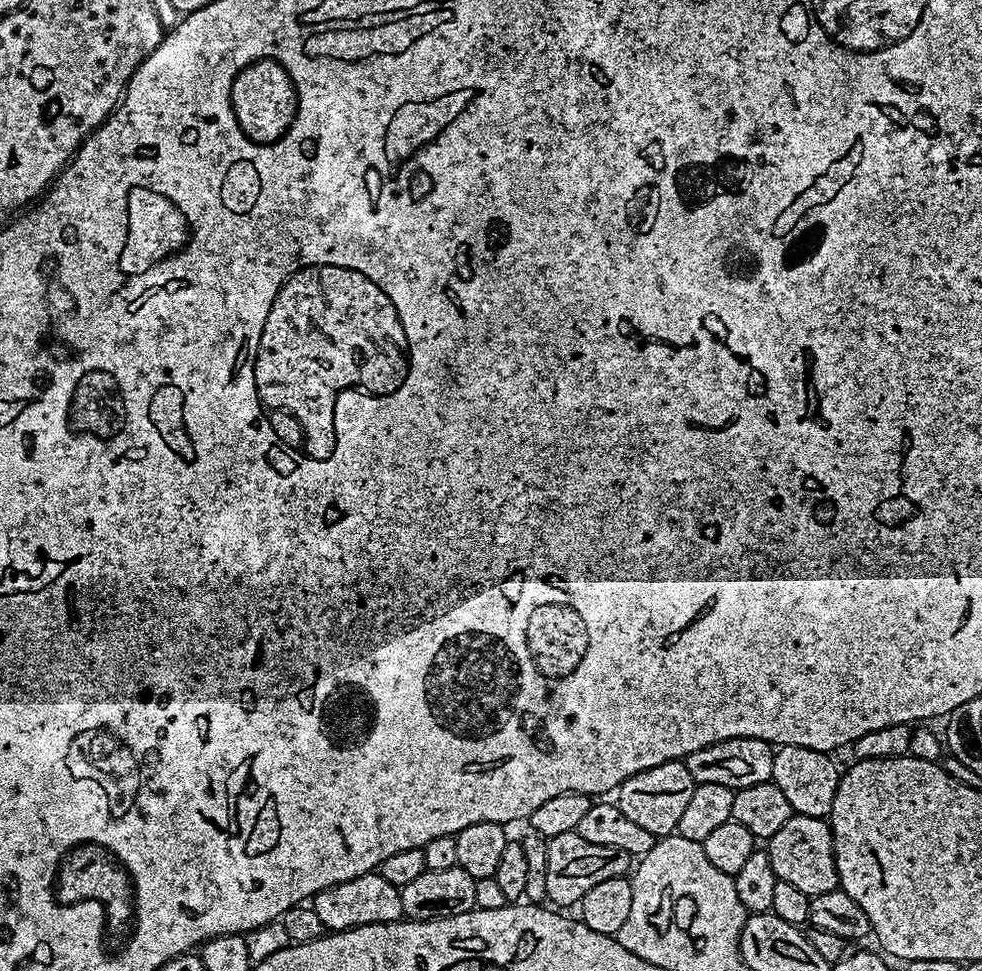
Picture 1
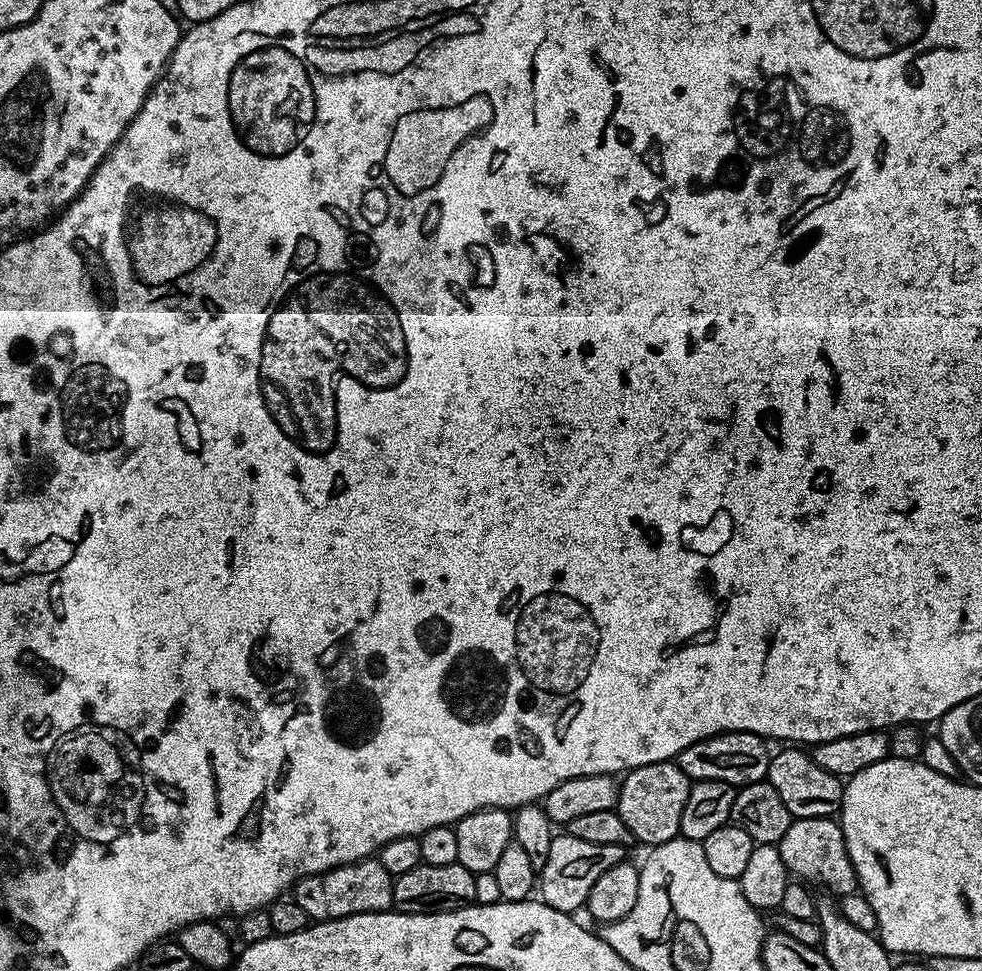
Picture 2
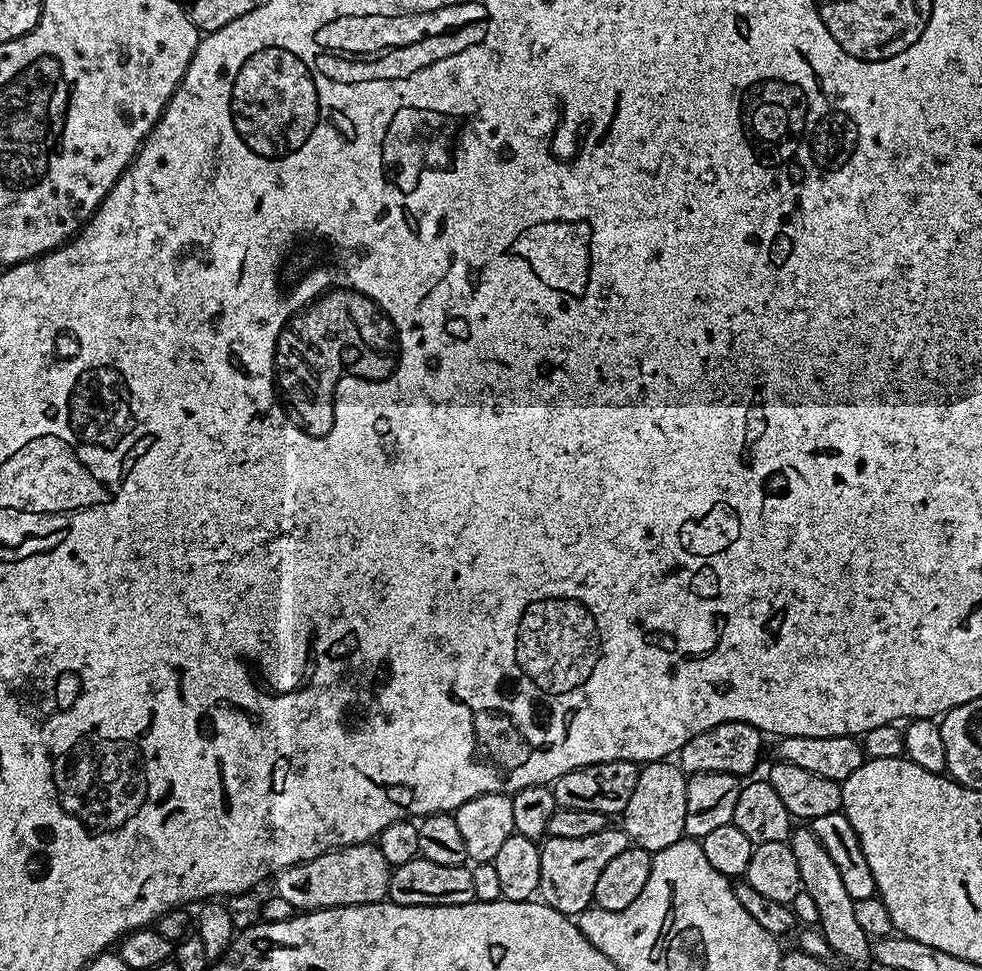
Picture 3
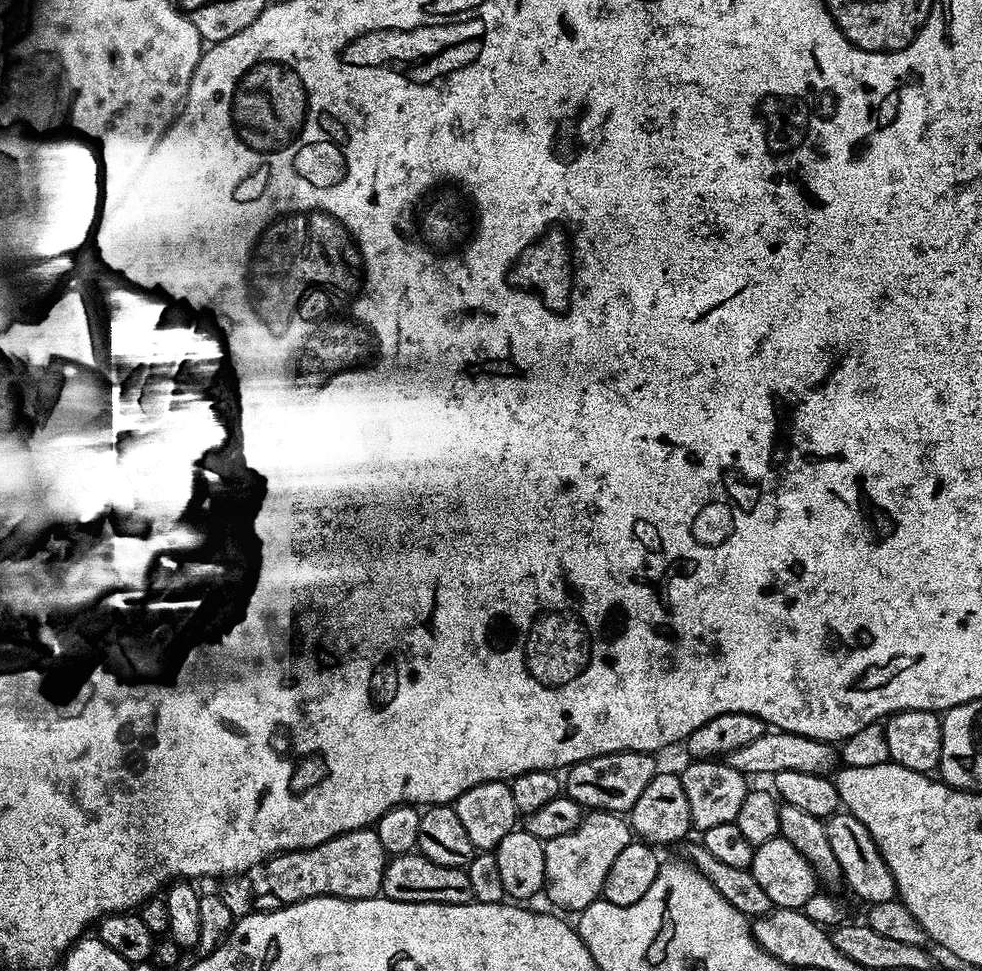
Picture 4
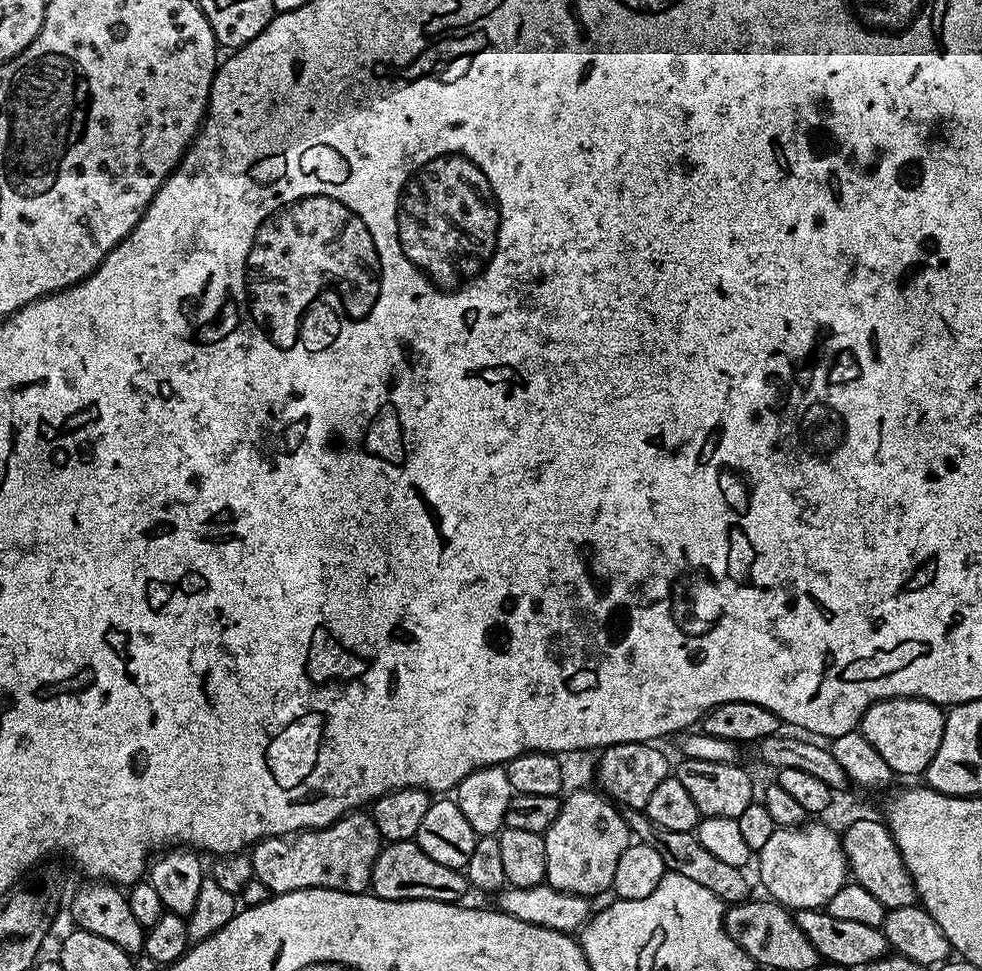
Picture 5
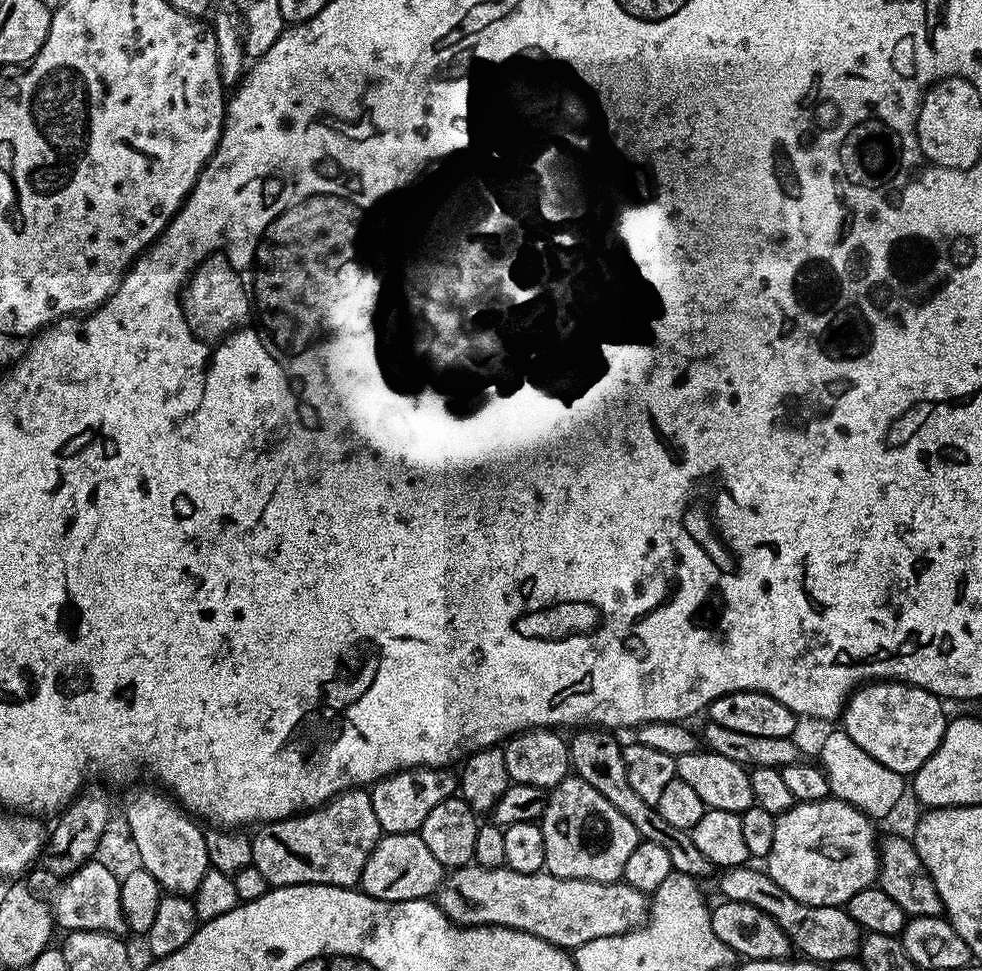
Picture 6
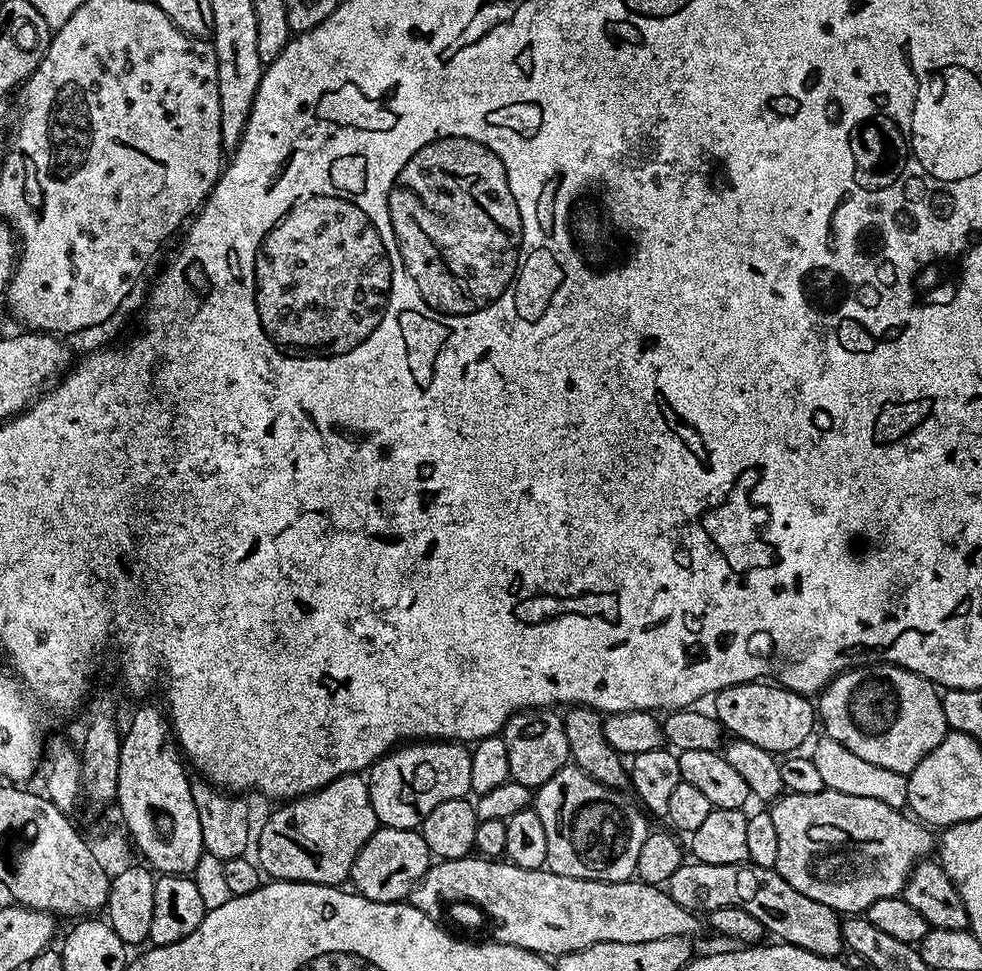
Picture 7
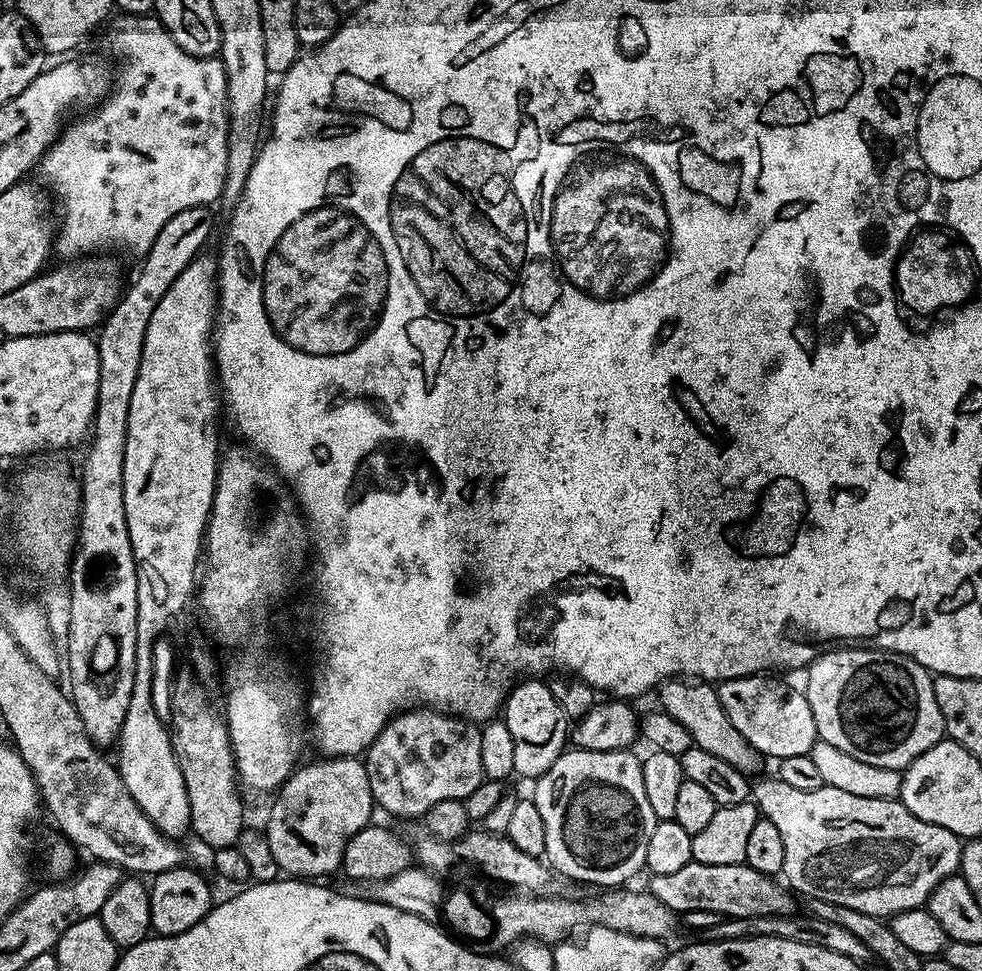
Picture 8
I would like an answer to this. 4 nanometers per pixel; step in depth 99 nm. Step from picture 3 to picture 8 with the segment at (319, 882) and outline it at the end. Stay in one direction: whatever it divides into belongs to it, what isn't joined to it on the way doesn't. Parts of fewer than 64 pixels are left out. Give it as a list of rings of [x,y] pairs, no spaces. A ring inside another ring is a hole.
[[[320,759],[324,760],[301,763],[293,771],[275,793],[276,801],[268,812],[268,852],[284,871],[281,873],[292,878],[324,878],[320,876],[339,873],[350,838],[373,819],[374,801],[363,759]]]

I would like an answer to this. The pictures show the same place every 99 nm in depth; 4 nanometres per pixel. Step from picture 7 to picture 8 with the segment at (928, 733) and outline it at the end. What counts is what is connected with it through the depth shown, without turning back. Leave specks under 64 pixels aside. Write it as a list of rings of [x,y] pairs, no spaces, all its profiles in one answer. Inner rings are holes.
[[[836,646],[821,652],[808,665],[806,675],[808,681],[802,684],[802,691],[810,702],[810,714],[814,714],[817,737],[862,762],[870,762],[870,766],[903,770],[930,746],[945,739],[942,710],[934,699],[933,673],[909,656],[867,646]]]

